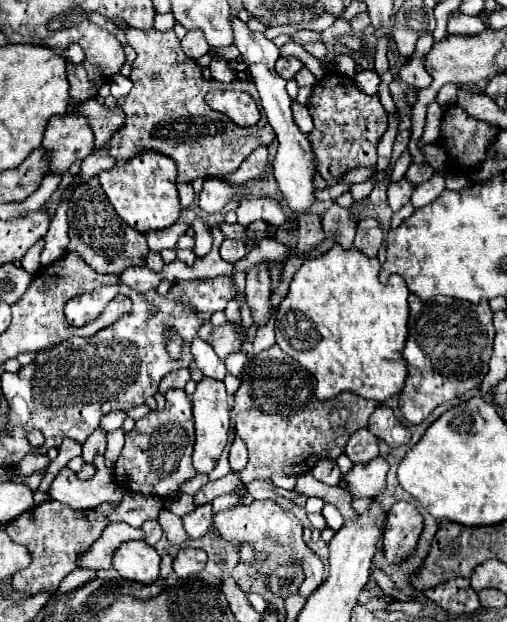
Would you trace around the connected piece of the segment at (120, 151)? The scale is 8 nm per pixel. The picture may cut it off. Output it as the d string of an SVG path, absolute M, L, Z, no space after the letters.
M121 24L121 28L125 33L126 39L128 39L128 45L136 49L138 57L134 59L132 73L130 73L130 81L134 83L134 87L126 97L118 99L118 107L122 107L122 111L126 113L126 125L118 133L114 133L114 137L108 141L110 143L108 155L112 155L120 163L126 163L126 161L130 161L132 157L136 157L142 151L156 151L156 153L162 153L162 155L174 159L174 163L178 167L178 177L176 177L178 183L192 183L198 177L206 179L206 177L214 177L214 175L220 175L220 173L232 173L232 171L236 171L240 167L240 163L254 149L258 149L262 145L266 145L266 147L272 145L274 131L272 131L272 127L268 125L268 121L264 117L263 108L258 103L259 94L252 81L235 78L232 83L226 85L226 89L242 89L242 91L254 97L260 113L262 113L258 125L240 129L240 127L234 127L230 120L228 120L227 124L206 120L198 121L198 107L206 105L202 101L204 101L204 95L208 91L212 91L212 79L204 79L202 73L198 71L198 65L190 57L184 55L184 51L180 49L180 41L174 35L174 31L160 33L156 29L146 31L146 29L129 28L123 24Z

